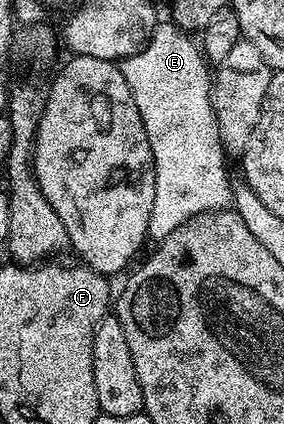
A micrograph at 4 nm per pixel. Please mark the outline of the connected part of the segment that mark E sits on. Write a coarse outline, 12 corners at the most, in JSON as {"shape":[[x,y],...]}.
{"shape":[[200,44],[122,60],[155,166],[148,240],[233,203]]}

